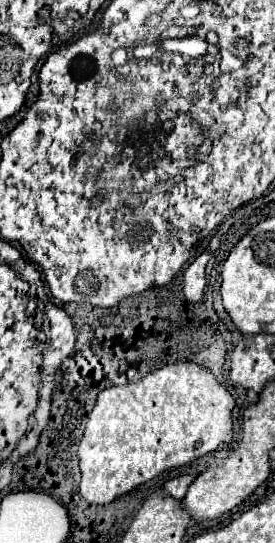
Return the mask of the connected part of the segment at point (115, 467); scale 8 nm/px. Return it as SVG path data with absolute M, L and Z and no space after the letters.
M177 362L163 366L147 374L139 382L129 382L125 386L105 388L95 402L93 412L89 414L83 440L79 444L79 470L81 484L79 492L89 504L109 504L135 486L155 478L167 468L187 464L207 452L215 450L219 444L231 442L231 412L235 400L225 390L215 376L195 362Z

